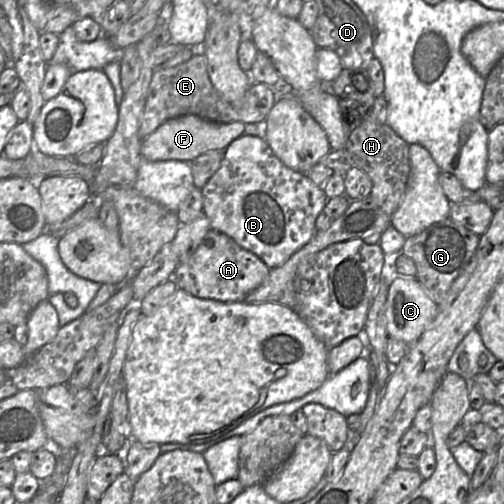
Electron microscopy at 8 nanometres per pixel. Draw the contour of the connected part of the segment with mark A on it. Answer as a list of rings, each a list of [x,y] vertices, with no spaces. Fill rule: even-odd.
[[[210,229],[194,253],[173,273],[178,289],[201,299],[223,303],[244,302],[245,297],[259,287],[270,268],[255,254],[239,246],[224,233]]]

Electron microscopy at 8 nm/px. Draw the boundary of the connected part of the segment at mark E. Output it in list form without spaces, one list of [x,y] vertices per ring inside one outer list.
[[[197,49],[188,61],[172,68],[158,68],[154,71],[140,122],[139,136],[144,140],[167,120],[189,114],[221,123],[261,122],[266,120],[277,99],[278,93],[275,88],[263,83],[252,83],[242,99],[235,102],[225,101],[209,78],[204,53]]]

